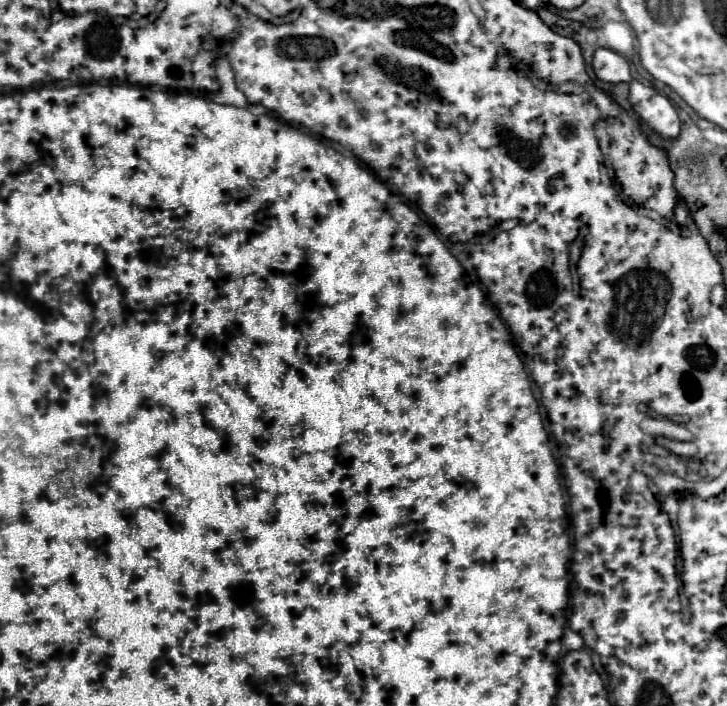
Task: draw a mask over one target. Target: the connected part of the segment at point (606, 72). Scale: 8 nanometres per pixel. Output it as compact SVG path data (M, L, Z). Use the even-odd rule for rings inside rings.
M599 48L593 58L593 70L599 80L619 84L619 82L631 82L631 72L629 72L629 62L607 48Z

